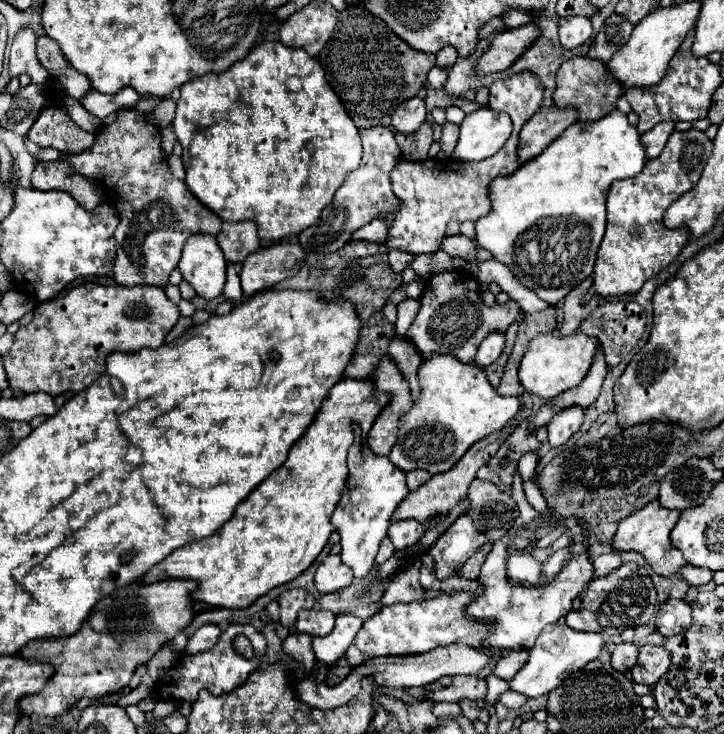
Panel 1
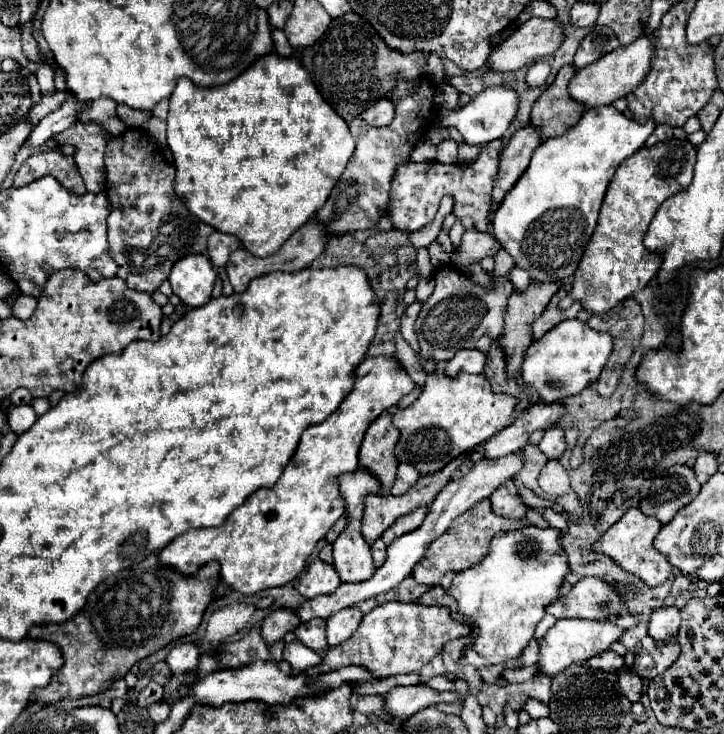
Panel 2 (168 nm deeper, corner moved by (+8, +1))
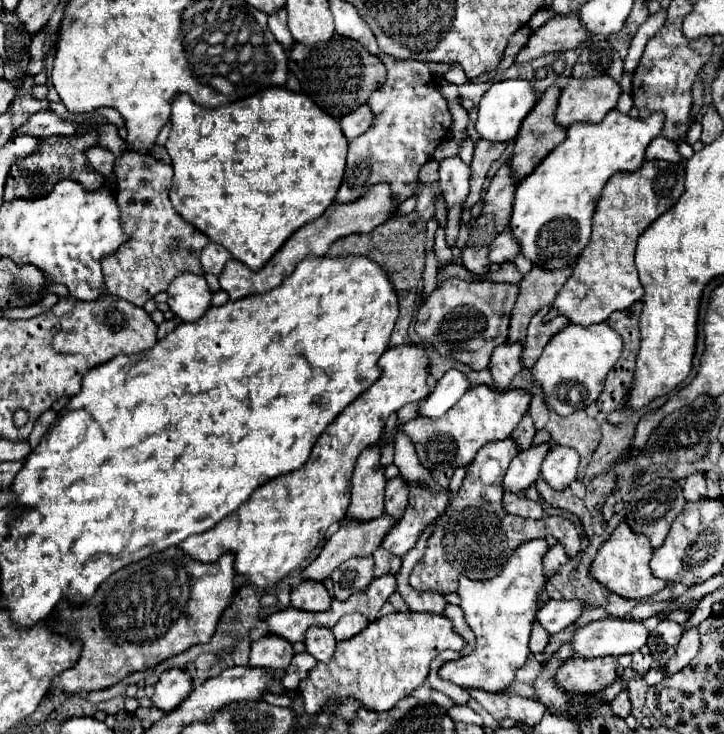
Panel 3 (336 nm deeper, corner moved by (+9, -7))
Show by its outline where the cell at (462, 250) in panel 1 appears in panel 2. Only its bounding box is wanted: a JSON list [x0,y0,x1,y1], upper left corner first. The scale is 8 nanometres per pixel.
[452,230,500,272]

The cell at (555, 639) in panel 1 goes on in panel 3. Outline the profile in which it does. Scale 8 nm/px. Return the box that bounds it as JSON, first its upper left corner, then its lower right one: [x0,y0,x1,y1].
[573,618,649,658]

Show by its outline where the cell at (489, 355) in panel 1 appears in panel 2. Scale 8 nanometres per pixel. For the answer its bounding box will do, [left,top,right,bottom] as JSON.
[444,350,486,376]

